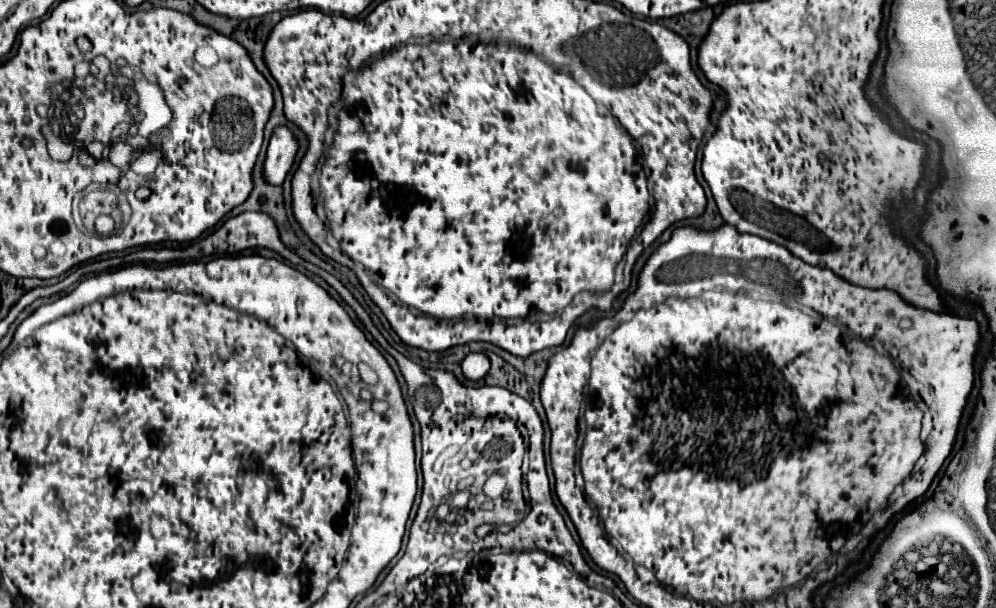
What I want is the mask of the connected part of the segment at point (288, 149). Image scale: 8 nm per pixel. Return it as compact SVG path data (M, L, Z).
M284 126L276 128L268 150L266 150L266 160L264 160L264 180L272 186L282 186L286 174L290 172L292 164L294 164L294 156L296 156L298 144L296 138L292 136L292 132Z

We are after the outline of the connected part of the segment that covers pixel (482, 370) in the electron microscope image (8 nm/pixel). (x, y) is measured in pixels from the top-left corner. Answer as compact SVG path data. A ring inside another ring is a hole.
M468 354L462 362L462 372L468 380L480 380L488 374L490 360L486 360L484 354Z

